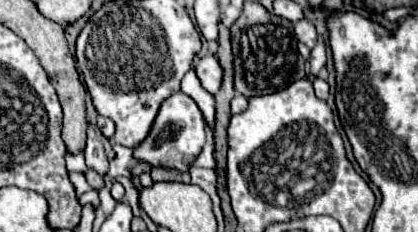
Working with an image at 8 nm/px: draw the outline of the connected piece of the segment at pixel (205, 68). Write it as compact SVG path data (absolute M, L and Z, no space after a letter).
M208 55L208 57L202 57L196 61L196 75L202 83L202 87L208 91L208 93L216 93L220 89L220 83L222 83L222 67L218 63L218 59L214 55Z

